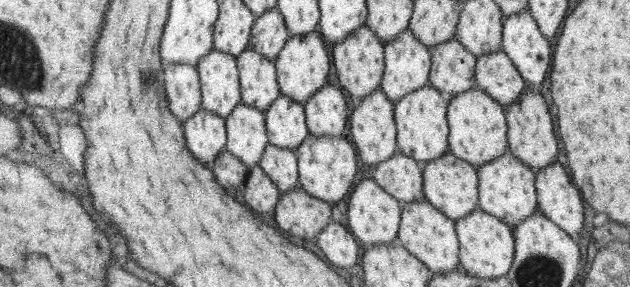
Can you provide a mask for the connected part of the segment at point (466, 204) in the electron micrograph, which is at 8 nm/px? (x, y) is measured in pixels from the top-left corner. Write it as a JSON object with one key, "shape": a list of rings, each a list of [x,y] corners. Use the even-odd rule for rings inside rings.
{"shape":[[[451,151],[439,159],[426,162],[424,170],[425,198],[440,212],[456,221],[473,212],[477,206],[477,172],[467,161],[455,156]]]}

